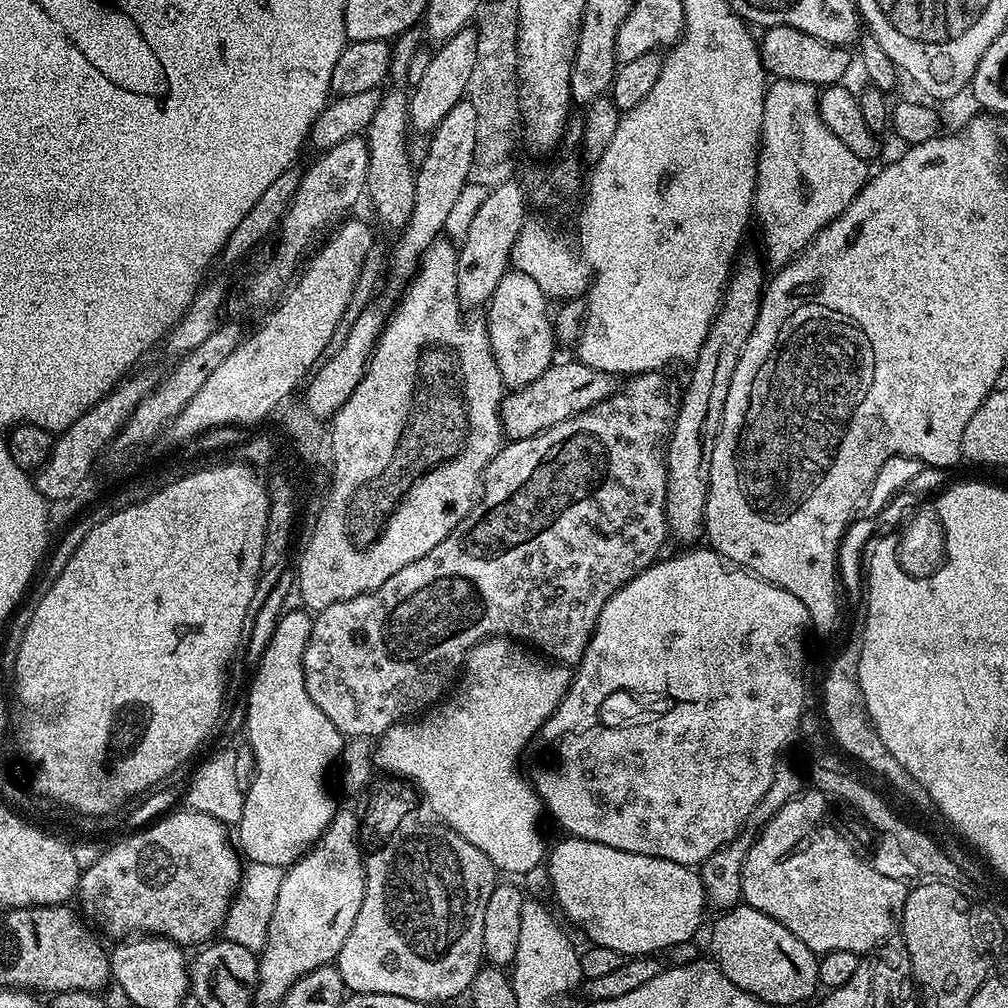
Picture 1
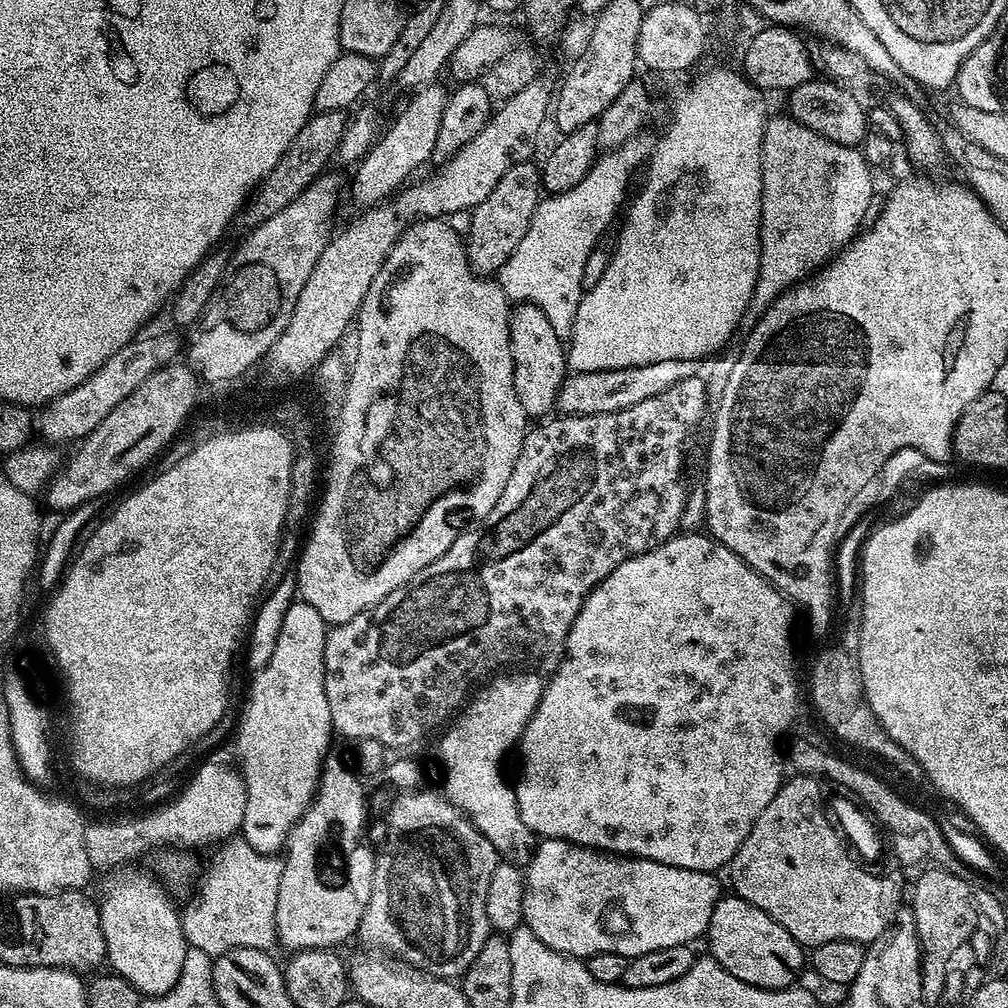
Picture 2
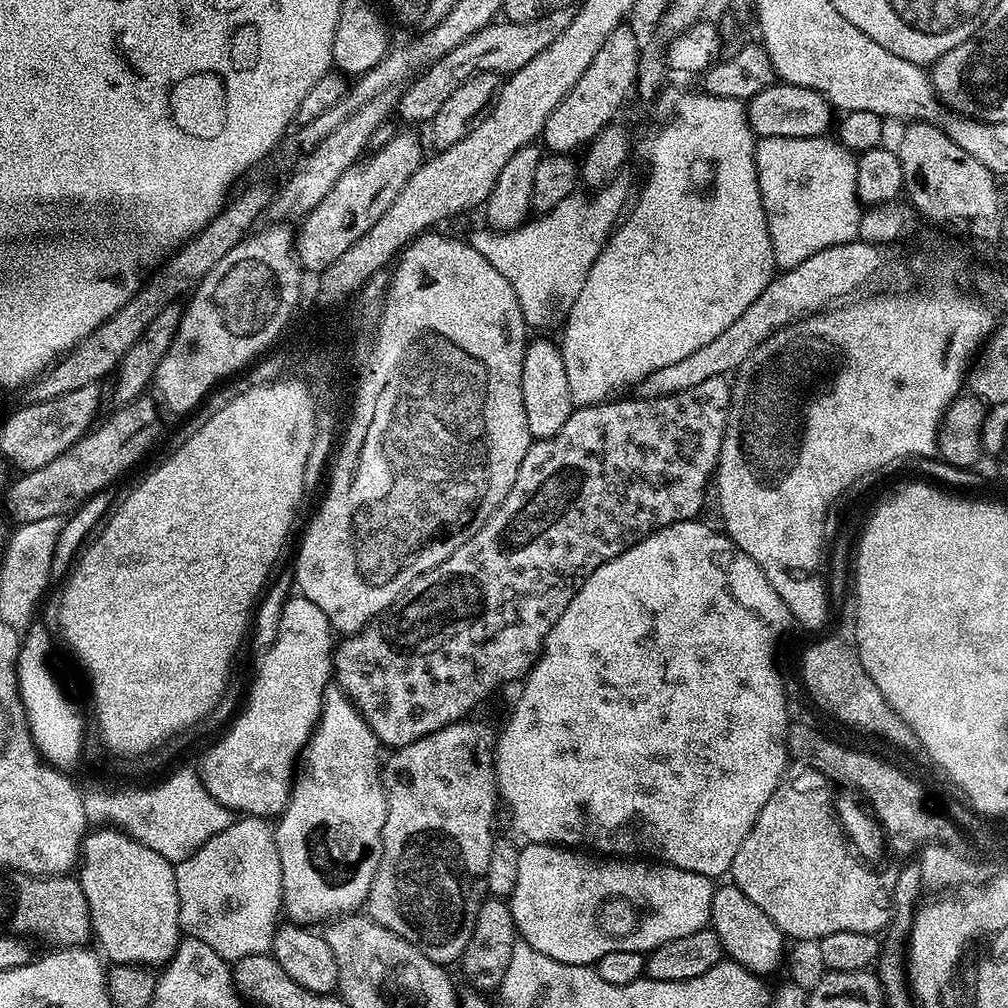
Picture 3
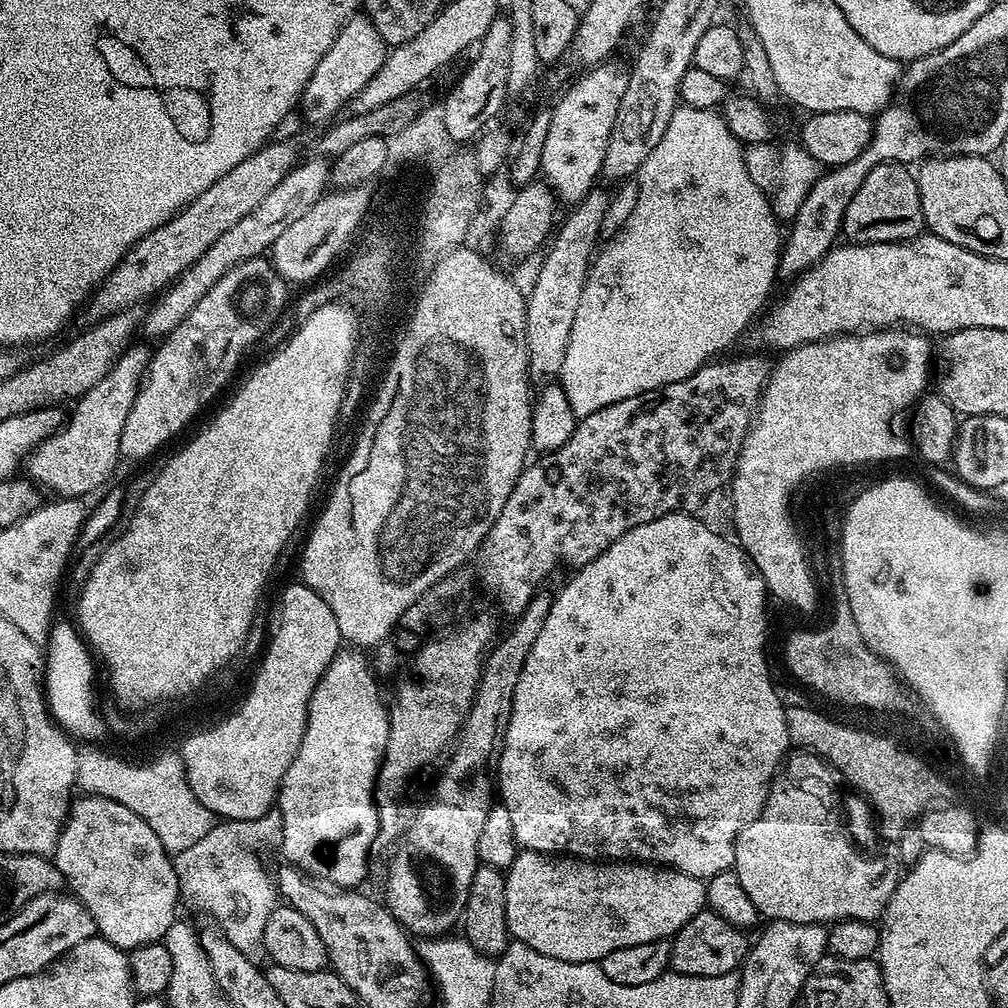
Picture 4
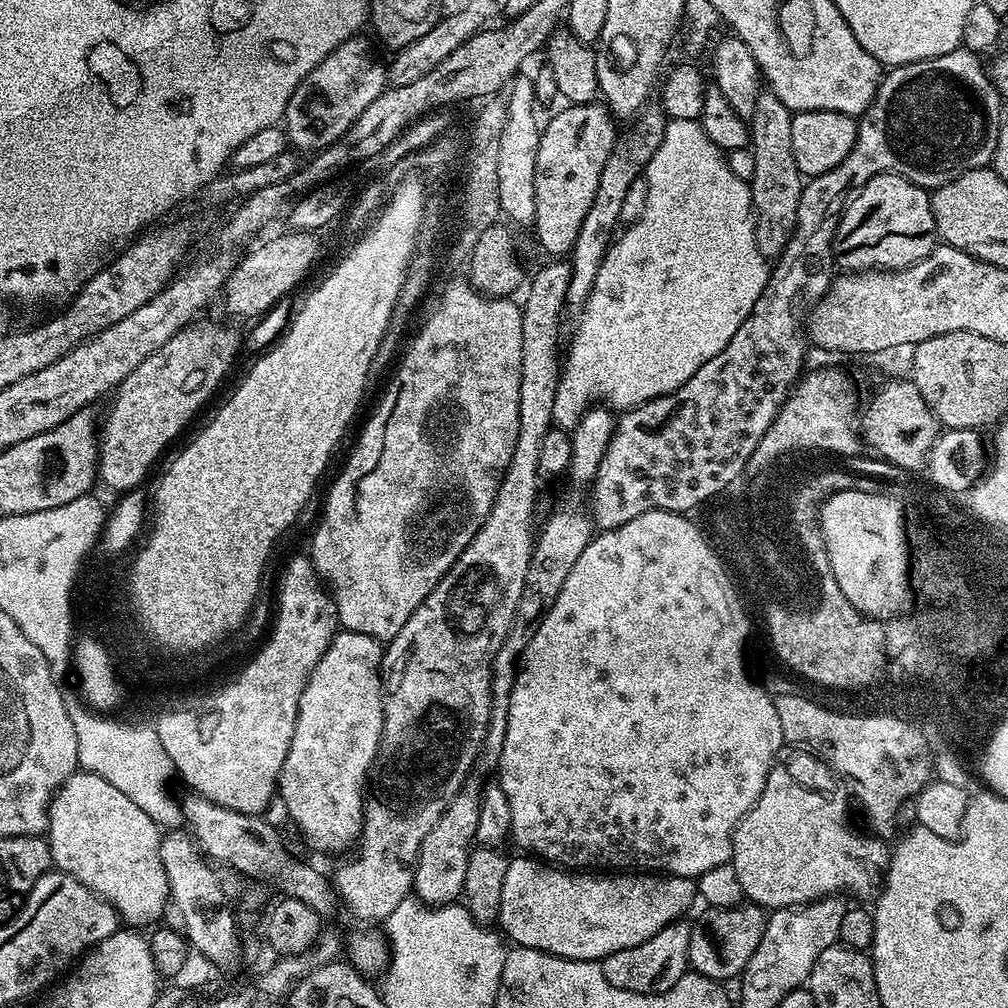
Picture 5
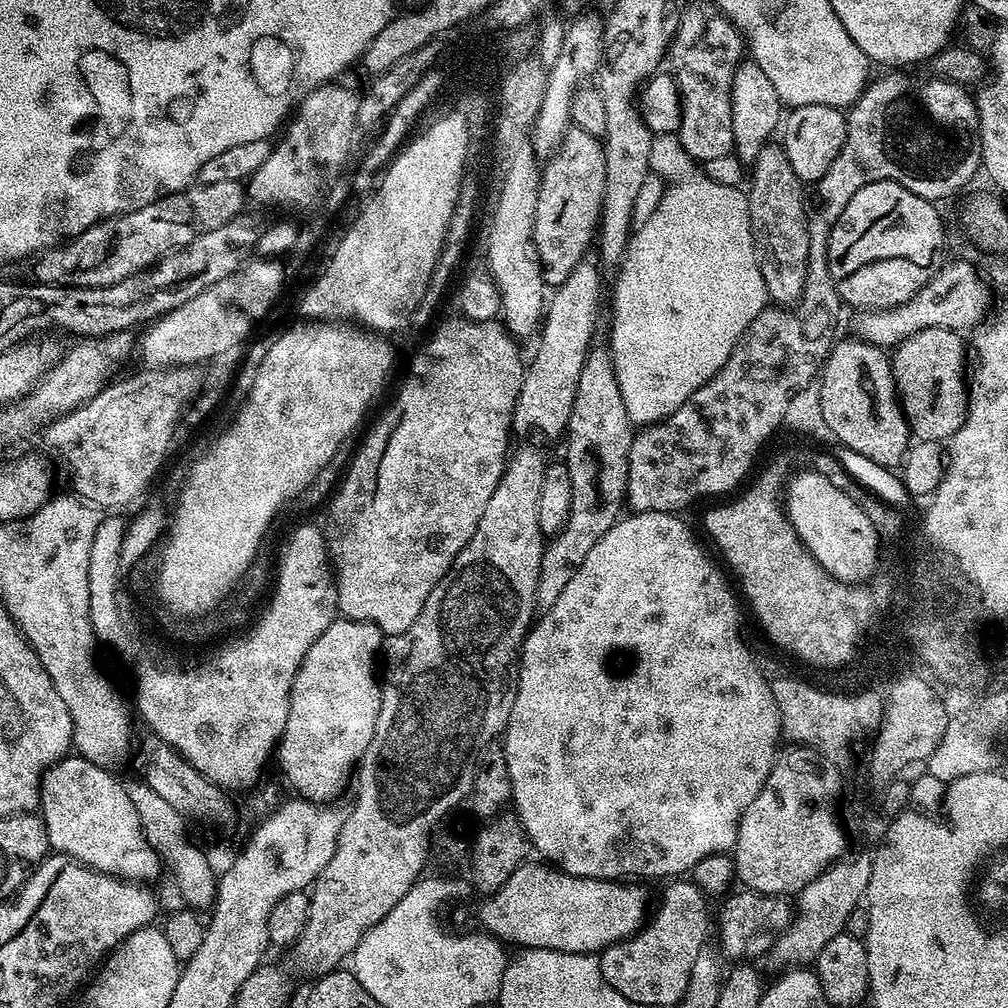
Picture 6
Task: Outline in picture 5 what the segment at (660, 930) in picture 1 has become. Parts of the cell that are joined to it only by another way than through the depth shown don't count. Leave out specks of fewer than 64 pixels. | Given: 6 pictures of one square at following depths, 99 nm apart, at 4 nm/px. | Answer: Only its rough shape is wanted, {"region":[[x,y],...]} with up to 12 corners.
{"region":[[509,859],[513,945],[604,961],[697,899],[687,876]]}

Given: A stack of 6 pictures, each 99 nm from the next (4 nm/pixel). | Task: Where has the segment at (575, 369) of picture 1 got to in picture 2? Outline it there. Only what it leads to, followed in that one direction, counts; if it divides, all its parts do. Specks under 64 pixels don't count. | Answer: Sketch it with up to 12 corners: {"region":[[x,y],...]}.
{"region":[[694,360],[572,372],[556,396],[565,416],[626,410],[682,378]]}

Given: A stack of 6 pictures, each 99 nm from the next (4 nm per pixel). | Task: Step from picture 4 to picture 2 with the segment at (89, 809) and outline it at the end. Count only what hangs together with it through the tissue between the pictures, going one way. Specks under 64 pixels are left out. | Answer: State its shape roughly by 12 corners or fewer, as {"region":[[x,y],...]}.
{"region":[[155,877],[99,897],[106,960],[145,997],[178,982],[190,947]]}

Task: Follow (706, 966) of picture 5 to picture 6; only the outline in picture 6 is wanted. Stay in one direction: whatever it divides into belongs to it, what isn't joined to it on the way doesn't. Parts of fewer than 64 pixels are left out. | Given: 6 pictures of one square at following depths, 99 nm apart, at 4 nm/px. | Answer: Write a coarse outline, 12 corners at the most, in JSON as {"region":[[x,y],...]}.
{"region":[[733,891],[714,920],[732,962],[771,953],[790,926],[783,896]]}

